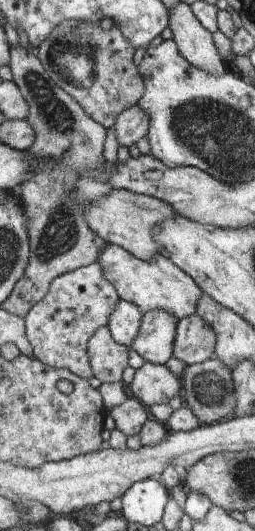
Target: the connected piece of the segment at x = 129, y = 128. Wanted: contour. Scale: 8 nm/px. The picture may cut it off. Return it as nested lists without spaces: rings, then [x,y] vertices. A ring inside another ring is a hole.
[[[139,105],[126,108],[124,112],[121,112],[120,118],[117,119],[116,126],[114,126],[119,146],[128,147],[147,136],[148,129],[148,114]]]

